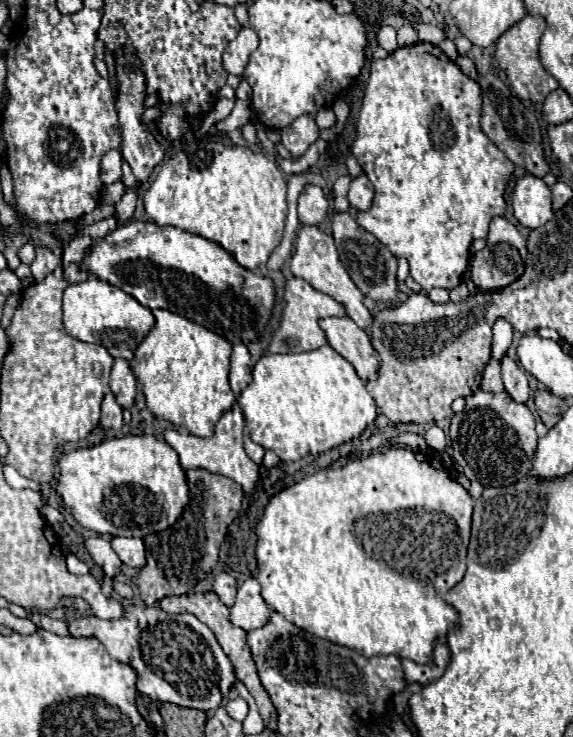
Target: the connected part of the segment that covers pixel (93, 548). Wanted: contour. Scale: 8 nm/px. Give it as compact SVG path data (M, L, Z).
M88 537L88 539L86 539L86 549L88 549L88 553L92 555L94 563L100 565L108 577L114 577L114 575L120 573L122 561L120 561L118 555L112 551L108 539L104 539L104 537Z

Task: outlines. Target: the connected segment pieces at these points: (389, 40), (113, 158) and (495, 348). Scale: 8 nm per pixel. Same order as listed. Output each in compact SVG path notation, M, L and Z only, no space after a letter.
M384 23L376 25L376 41L388 53L394 53L398 49L398 45L396 45L396 29L392 29L392 27L384 25Z
M108 151L102 161L102 181L104 185L112 185L122 181L122 151Z
M496 319L494 323L494 341L492 341L492 357L502 359L512 343L512 325L506 319Z

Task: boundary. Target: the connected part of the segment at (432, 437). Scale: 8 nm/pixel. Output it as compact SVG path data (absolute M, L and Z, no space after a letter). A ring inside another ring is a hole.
M432 425L428 431L426 431L426 443L436 449L436 451L444 451L446 449L446 435L440 427Z

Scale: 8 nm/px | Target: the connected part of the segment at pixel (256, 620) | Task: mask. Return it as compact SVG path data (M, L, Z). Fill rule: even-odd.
M252 577L244 581L238 587L236 603L230 607L230 621L236 627L242 627L244 631L258 629L260 625L266 625L270 607L264 603L260 595L260 583Z

